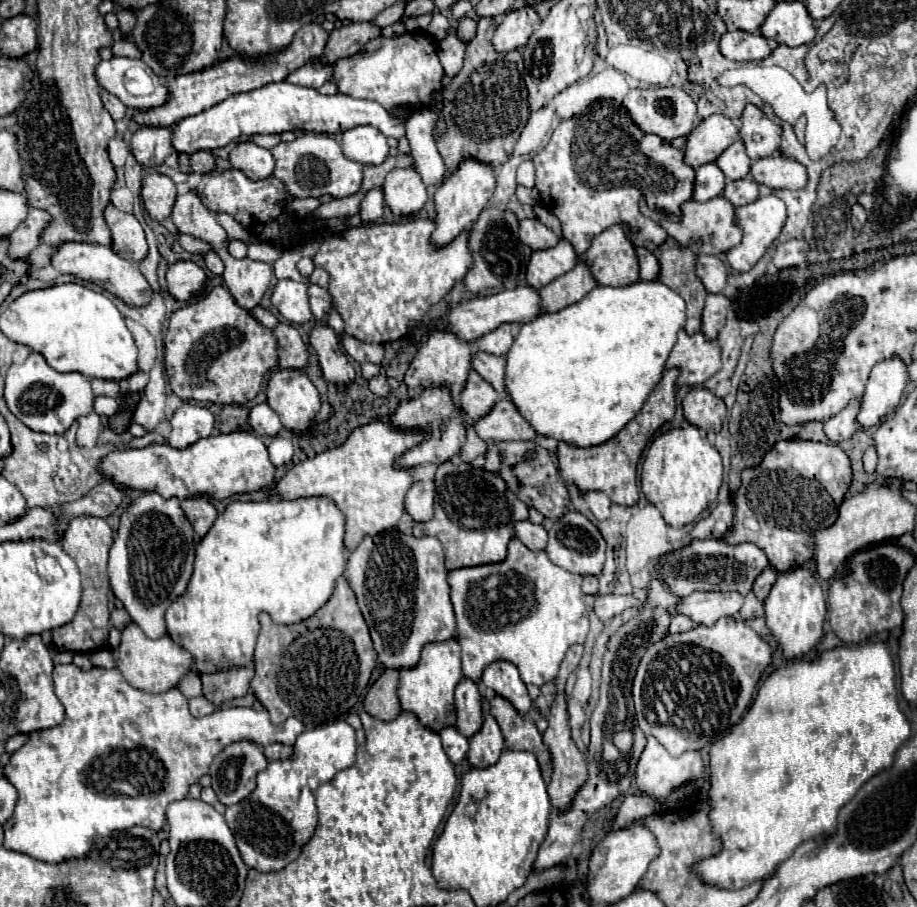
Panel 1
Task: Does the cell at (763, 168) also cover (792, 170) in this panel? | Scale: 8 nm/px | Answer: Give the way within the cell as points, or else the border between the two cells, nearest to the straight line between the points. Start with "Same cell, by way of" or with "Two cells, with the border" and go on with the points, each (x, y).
Same cell, by way of (778, 168)

